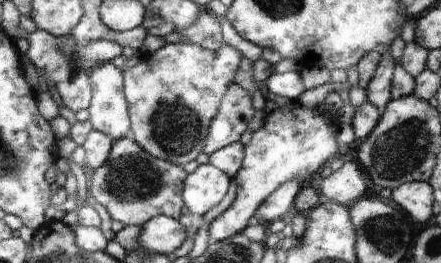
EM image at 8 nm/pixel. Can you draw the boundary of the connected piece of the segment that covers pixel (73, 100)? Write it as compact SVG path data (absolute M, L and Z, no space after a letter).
M40 29L32 32L28 40L30 47L28 57L36 65L36 69L41 69L48 85L58 90L65 105L74 113L88 109L92 101L90 73L96 67L96 63L112 61L124 51L123 47L111 41L92 41L86 45L80 45L73 34L58 37L49 31Z

